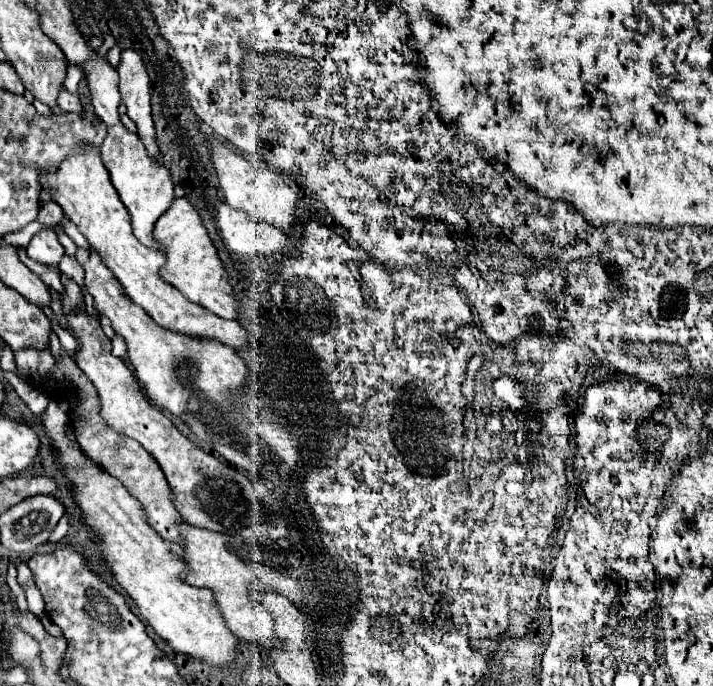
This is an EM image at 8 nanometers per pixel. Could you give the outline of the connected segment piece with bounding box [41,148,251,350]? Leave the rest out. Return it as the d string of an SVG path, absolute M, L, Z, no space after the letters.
M79 148L77 154L69 156L59 164L59 170L55 174L43 174L41 182L45 188L53 190L55 202L63 208L69 220L81 230L81 234L91 242L93 250L101 254L107 268L121 282L125 294L133 302L137 302L145 312L149 312L149 316L159 326L191 338L219 340L221 344L233 350L245 350L251 344L251 334L245 326L241 326L241 322L219 318L211 310L197 306L197 302L189 302L175 286L169 286L161 278L161 266L165 266L165 254L143 246L135 238L131 230L129 212L125 210L125 204L119 200L105 166L101 164L97 148L93 150Z

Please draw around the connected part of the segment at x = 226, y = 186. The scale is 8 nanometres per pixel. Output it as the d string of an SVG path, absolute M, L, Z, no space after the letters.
M205 134L205 136L209 138L209 144L211 144L211 152L213 152L211 162L215 166L219 186L223 188L227 204L237 210L245 210L253 222L265 220L265 222L289 232L295 224L295 212L297 212L295 206L297 206L299 198L303 196L303 192L297 186L291 186L279 170L275 170L267 164L253 164L247 158L233 154L229 148L219 144L211 134Z

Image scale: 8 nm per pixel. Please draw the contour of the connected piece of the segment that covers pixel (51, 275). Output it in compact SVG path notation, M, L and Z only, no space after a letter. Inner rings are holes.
M19 248L19 258L21 258L21 262L23 262L29 270L33 270L49 288L53 288L53 290L59 292L59 294L65 292L65 286L63 286L63 282L61 282L61 272L59 272L57 268L45 266L45 264L39 264L39 262L33 262L31 258L27 258L25 248Z

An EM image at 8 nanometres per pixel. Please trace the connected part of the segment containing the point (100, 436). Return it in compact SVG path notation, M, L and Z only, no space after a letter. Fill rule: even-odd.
M33 348L29 350L21 350L15 354L15 362L19 368L25 368L29 374L31 374L31 380L45 388L45 382L47 382L47 370L53 372L53 378L57 380L57 384L63 388L63 390L77 390L81 394L81 402L77 404L77 408L73 408L69 412L71 416L71 426L73 426L73 432L77 436L77 444L79 448L87 454L87 458L91 458L91 462L95 462L97 466L101 466L109 476L117 478L127 490L129 494L133 494L145 508L147 516L149 516L149 524L169 542L173 544L179 544L183 542L181 538L181 530L179 530L179 524L183 524L183 518L179 514L179 510L173 506L173 490L169 486L169 482L165 480L163 476L163 470L159 468L157 460L139 444L139 442L133 442L131 438L123 436L123 434L117 434L113 428L107 426L107 422L101 418L99 414L99 400L97 400L97 390L95 386L85 378L85 374L81 374L81 370L75 366L73 358L71 356L63 356L59 364L53 362L53 356L49 354L49 350L43 350L43 352L37 352Z

